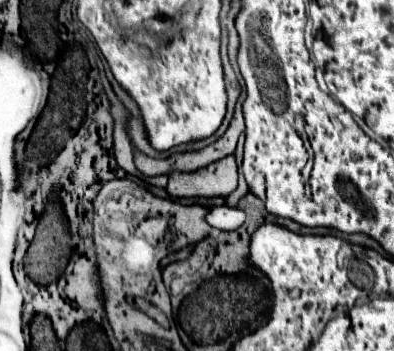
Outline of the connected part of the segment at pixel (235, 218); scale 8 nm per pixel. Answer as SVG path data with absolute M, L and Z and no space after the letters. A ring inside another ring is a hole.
M225 204L213 207L213 209L207 213L205 221L207 221L211 227L215 227L215 229L233 231L233 229L237 229L237 227L245 221L245 217L247 217L247 215L243 213L243 210L229 207ZM215 211L217 211L217 213L215 213Z

